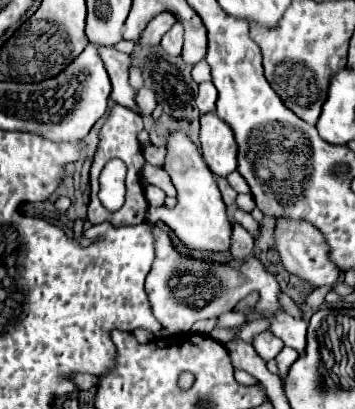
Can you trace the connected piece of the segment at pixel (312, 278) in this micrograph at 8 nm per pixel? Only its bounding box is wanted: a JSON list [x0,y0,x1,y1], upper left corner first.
[275,220,339,288]

